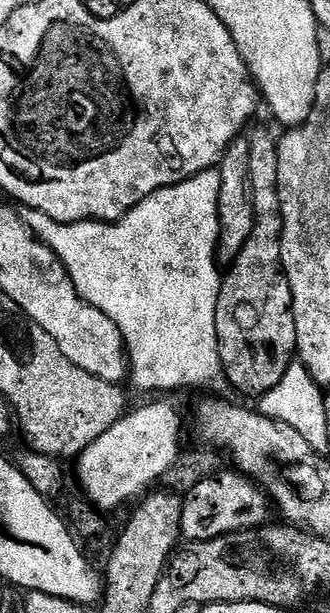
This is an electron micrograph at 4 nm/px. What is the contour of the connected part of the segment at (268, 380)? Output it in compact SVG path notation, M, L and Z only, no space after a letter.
M258 128L248 136L252 146L252 190L253 205L256 206L256 218L252 226L252 235L244 242L244 250L229 265L222 281L222 289L216 302L216 338L218 353L222 359L222 375L225 383L230 383L238 392L246 396L261 398L272 386L288 374L290 365L295 363L298 343L296 342L296 322L292 307L292 290L282 269L282 207L279 188L279 152L276 136Z

